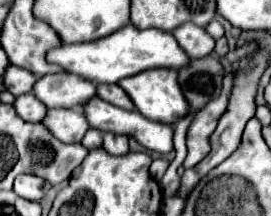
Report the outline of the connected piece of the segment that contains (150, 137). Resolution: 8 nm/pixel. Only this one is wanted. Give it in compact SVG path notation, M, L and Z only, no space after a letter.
M99 97L89 99L85 107L81 107L85 113L85 119L89 127L97 127L99 131L111 131L111 133L125 133L133 135L143 147L157 151L157 153L169 153L173 151L173 127L157 121L145 119L137 111L123 111L119 107L111 107Z

